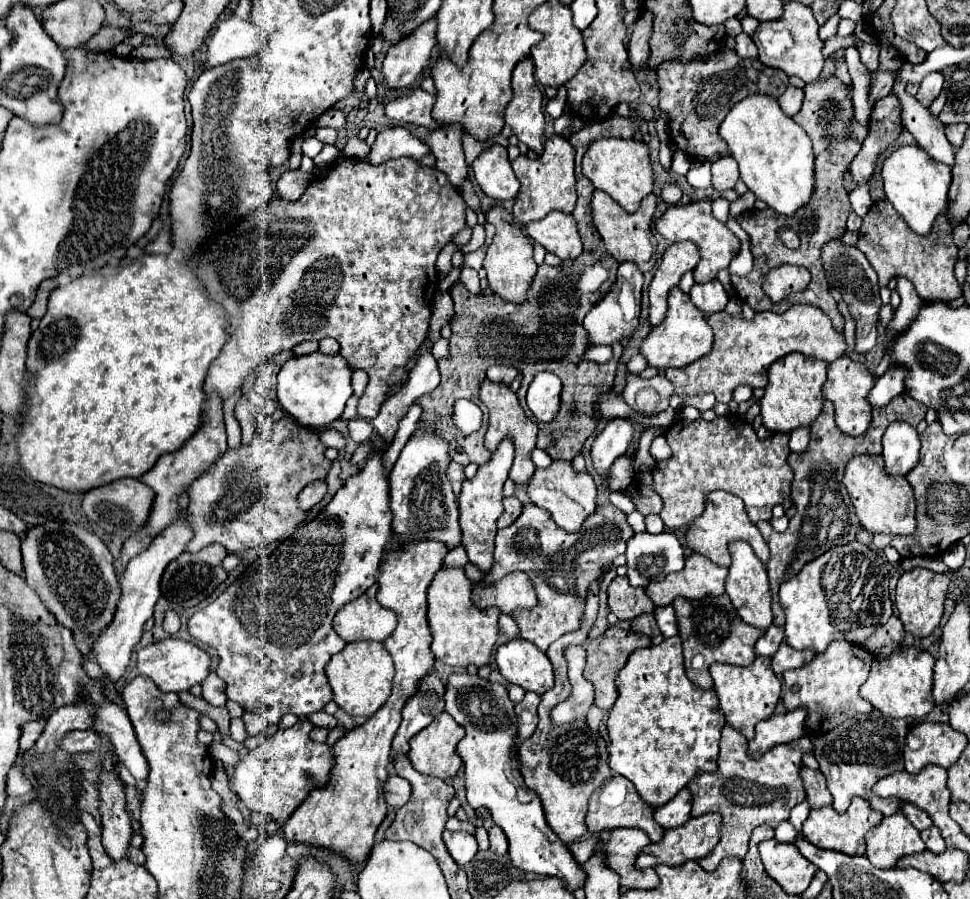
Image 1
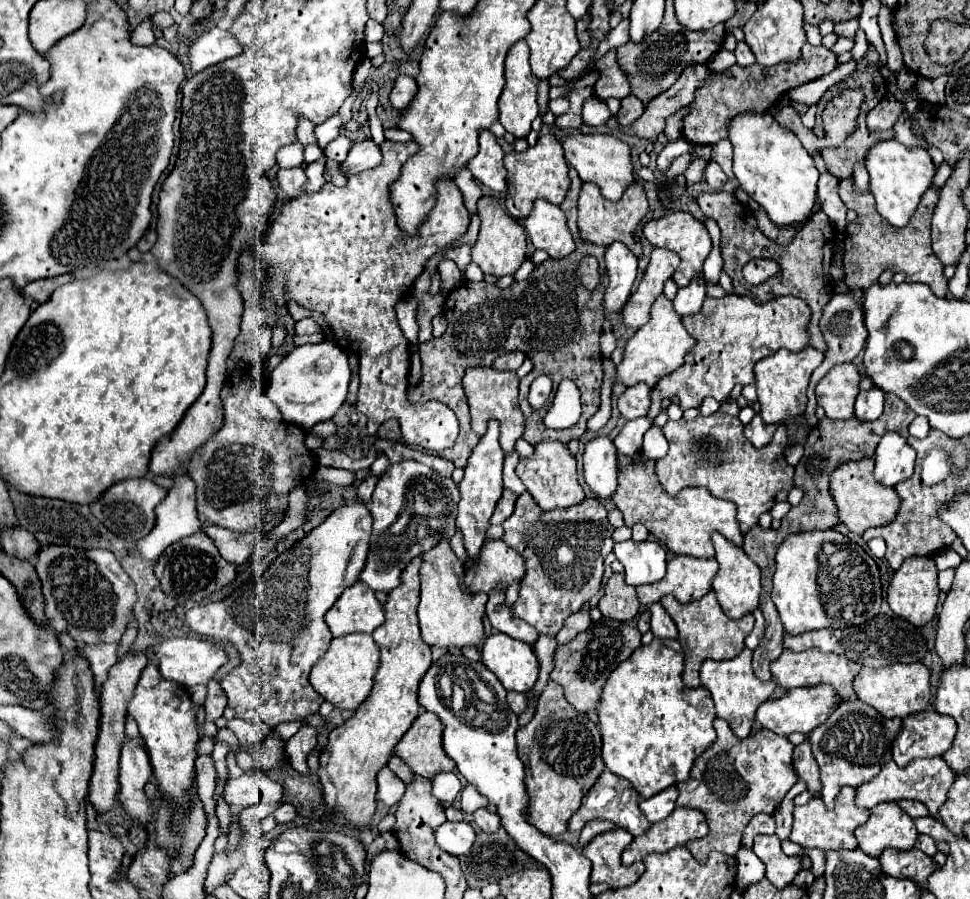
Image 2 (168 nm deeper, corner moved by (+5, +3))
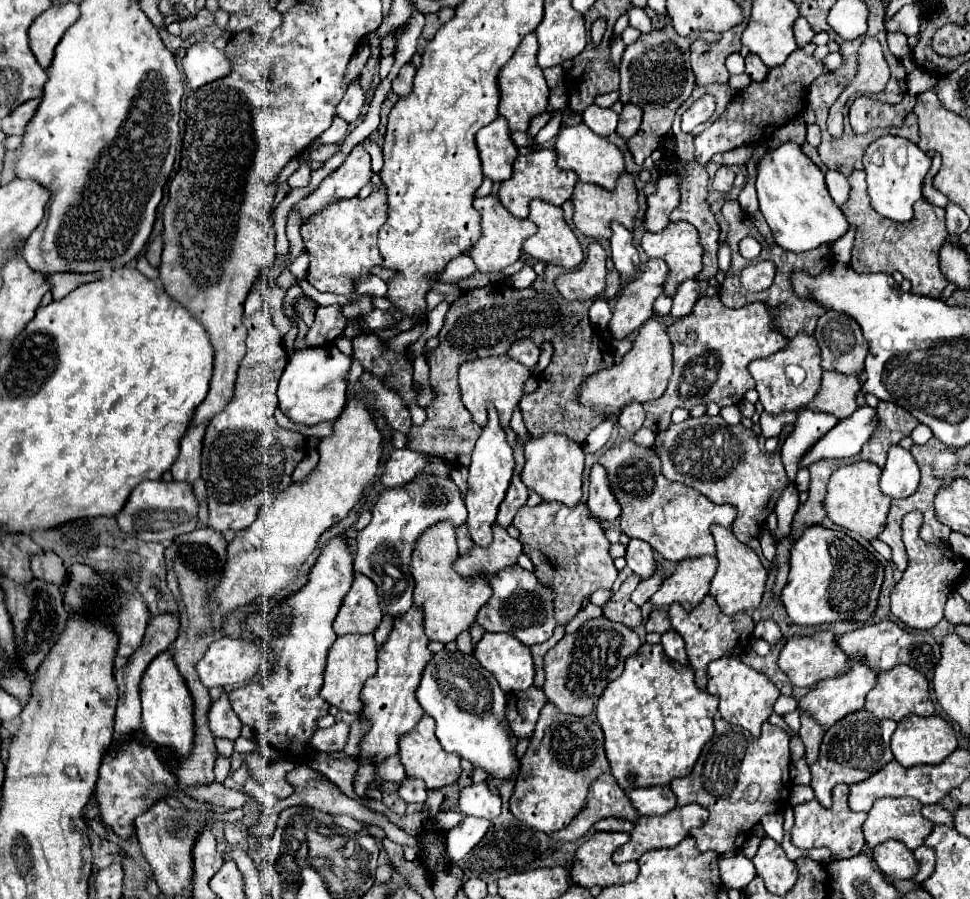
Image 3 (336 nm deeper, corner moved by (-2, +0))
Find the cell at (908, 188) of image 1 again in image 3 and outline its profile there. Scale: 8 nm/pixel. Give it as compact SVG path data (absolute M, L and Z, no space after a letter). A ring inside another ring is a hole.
M880 136L866 148L862 164L868 176L868 196L872 200L872 208L894 222L908 222L912 218L914 202L922 198L922 184L932 164L930 156L904 138Z

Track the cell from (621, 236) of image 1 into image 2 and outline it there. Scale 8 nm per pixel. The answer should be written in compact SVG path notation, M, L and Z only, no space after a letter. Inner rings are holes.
M583 183L583 189L581 189L581 195L579 195L579 219L577 219L581 239L595 243L595 245L603 245L603 247L609 247L609 243L621 241L637 257L641 257L643 249L635 239L635 229L637 229L637 225L641 223L641 219L645 217L647 211L649 211L647 195L645 195L645 189L639 183L633 183L629 187L629 191L623 193L623 199L617 201L617 203L605 199L595 183Z

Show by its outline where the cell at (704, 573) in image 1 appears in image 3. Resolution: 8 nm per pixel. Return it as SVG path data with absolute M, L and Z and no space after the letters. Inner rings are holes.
M716 556L686 558L678 562L676 572L668 576L660 590L652 596L654 606L670 606L680 602L684 610L694 610L710 590L710 582L716 574Z

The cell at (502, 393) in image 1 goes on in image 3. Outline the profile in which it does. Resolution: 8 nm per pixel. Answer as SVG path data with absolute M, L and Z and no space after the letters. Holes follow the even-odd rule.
M488 356L488 358L476 358L470 362L464 362L458 368L458 382L460 382L460 392L462 392L462 402L472 414L474 422L478 426L486 424L486 404L492 402L498 410L502 426L510 424L514 406L518 406L522 398L522 386L530 378L530 370L522 366L518 360L512 360L510 356Z

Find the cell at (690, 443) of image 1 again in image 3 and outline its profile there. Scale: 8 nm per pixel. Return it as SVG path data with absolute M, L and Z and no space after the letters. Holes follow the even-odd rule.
M700 416L672 424L668 430L656 434L654 452L660 456L662 474L668 480L698 490L714 504L730 504L738 510L732 532L740 542L748 542L760 534L786 486L786 470L780 454L766 456L758 448L752 430L744 424L730 426L722 416Z

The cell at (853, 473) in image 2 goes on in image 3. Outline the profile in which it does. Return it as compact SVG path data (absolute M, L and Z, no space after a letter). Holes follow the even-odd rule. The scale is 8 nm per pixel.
M862 460L838 468L828 482L828 492L824 498L826 516L836 526L852 530L866 540L874 540L884 530L886 514L890 508L890 498L886 498L886 494L882 494L878 488L880 474L882 470L878 466L874 466L872 462L862 462Z

